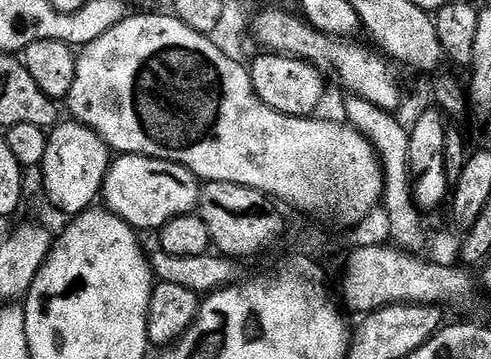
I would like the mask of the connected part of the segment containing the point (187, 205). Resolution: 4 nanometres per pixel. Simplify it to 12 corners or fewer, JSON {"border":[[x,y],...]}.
{"border":[[111,160],[102,199],[137,232],[197,210],[202,183],[174,161]]}

